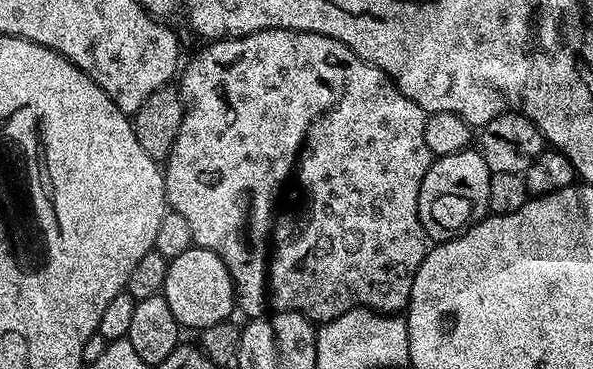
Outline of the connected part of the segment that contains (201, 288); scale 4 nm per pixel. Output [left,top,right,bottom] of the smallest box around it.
[162,245,237,329]

